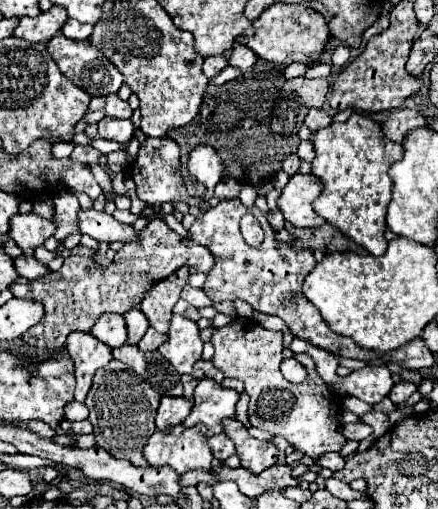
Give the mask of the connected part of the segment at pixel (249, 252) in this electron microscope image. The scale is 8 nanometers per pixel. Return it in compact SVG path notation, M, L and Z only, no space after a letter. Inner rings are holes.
M239 198L221 200L215 208L209 208L201 216L197 216L195 224L189 228L191 240L207 246L215 256L215 266L207 274L207 282L203 286L205 294L213 302L237 300L239 298L239 300L249 302L253 306L253 310L257 310L257 312L275 314L275 316L285 320L285 324L289 326L289 330L295 336L299 336L303 340L309 340L313 346L329 350L335 356L355 358L355 360L373 360L373 358L377 358L379 354L375 350L359 348L351 338L335 334L329 328L329 324L321 318L321 314L313 306L313 302L309 302L303 296L303 290L301 290L303 278L317 264L315 258L313 258L313 252L311 250L297 250L295 246L277 240L275 230L271 228L265 214L261 214L261 212L257 212L257 218L259 218L259 224L261 224L261 228L265 232L265 240L257 248L249 246L243 240L241 232L239 232L239 220L247 212L253 212L253 208L243 206L239 202Z

